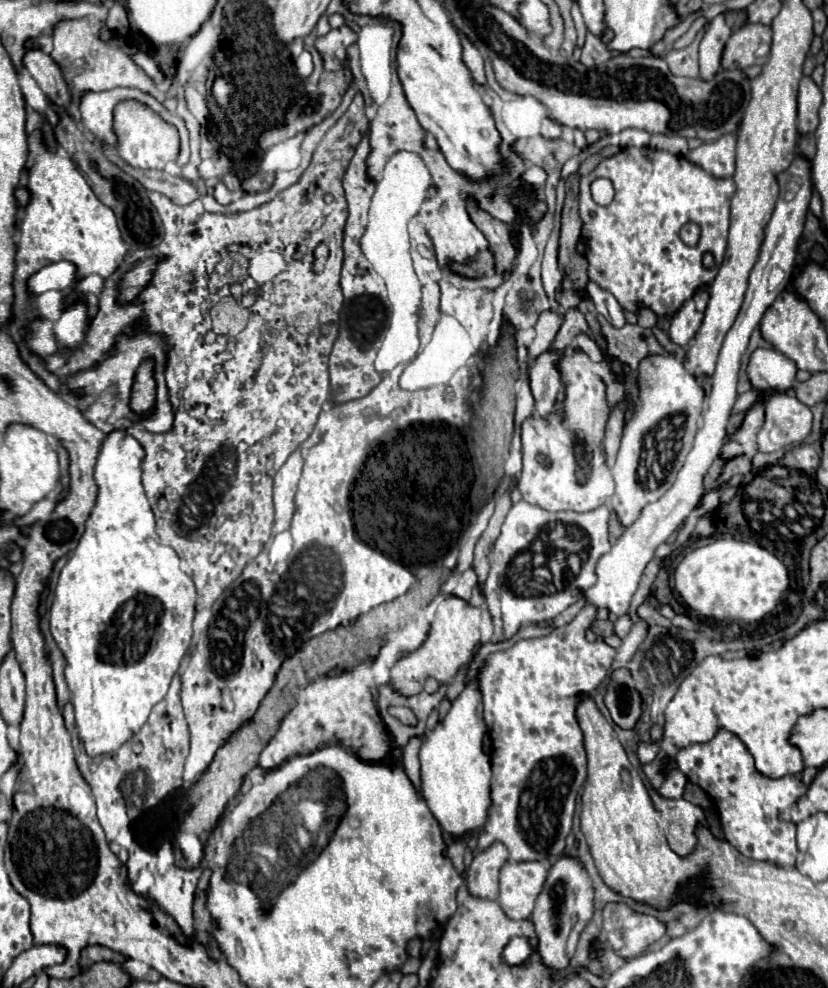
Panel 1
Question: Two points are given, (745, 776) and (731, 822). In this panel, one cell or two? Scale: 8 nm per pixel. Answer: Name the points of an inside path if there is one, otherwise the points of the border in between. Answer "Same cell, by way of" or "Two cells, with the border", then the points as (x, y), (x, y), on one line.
Same cell, by way of (739, 823)

